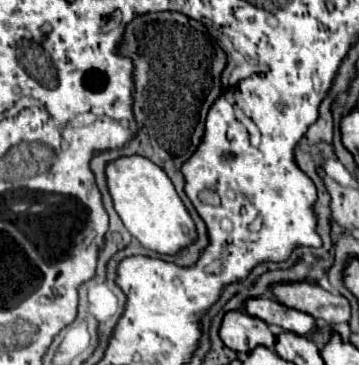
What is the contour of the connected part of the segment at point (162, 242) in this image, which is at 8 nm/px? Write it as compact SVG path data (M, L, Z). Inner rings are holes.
M139 155L121 157L107 167L107 183L109 193L113 197L115 211L125 223L127 231L147 249L161 255L177 255L187 249L197 239L195 223L177 195L171 179L157 167L149 163L149 159L141 159Z

